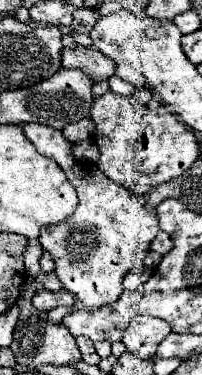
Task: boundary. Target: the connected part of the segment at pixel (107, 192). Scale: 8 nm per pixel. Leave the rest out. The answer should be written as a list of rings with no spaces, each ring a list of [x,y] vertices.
[[[25,124],[23,132],[31,138],[43,156],[53,158],[65,170],[69,182],[79,194],[75,212],[63,222],[43,228],[39,238],[41,246],[49,250],[55,260],[55,274],[63,286],[73,292],[87,308],[101,308],[103,304],[115,302],[123,292],[121,280],[125,272],[143,266],[143,258],[149,252],[151,240],[161,230],[157,214],[149,212],[139,196],[129,194],[125,188],[119,188],[119,184],[103,176],[95,164],[77,164],[75,158],[61,158],[71,156],[71,144],[63,138],[61,130],[43,124]]]

